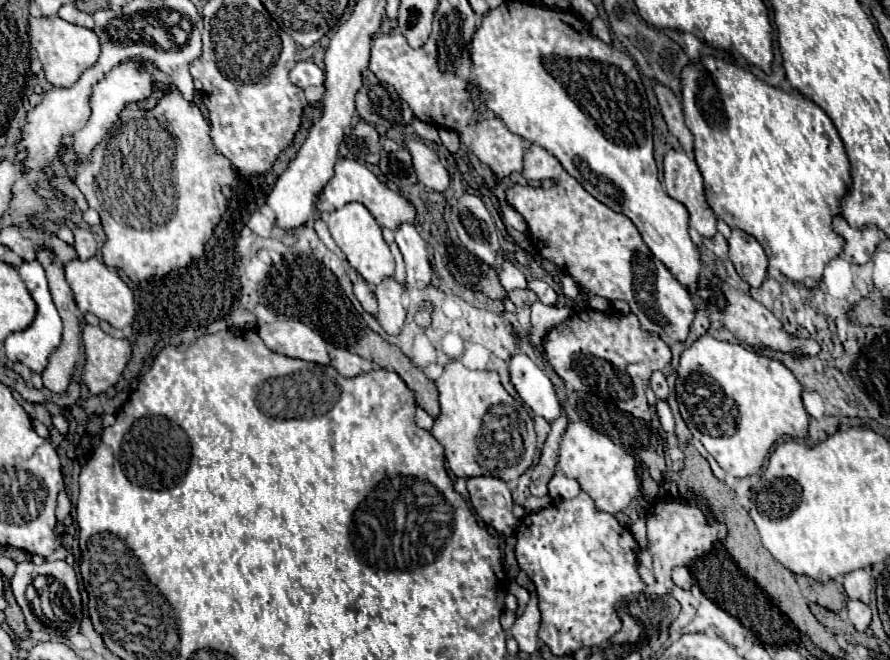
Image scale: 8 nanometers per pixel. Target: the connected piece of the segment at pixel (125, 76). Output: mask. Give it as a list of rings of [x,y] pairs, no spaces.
[[[124,60],[124,62],[120,62],[120,66],[114,66],[100,82],[96,82],[96,86],[92,86],[92,98],[88,100],[90,110],[92,110],[90,118],[88,118],[86,126],[72,136],[70,146],[60,146],[60,150],[58,150],[60,164],[72,166],[72,164],[76,164],[76,160],[90,162],[92,150],[104,140],[104,134],[108,134],[108,130],[114,126],[114,122],[118,122],[124,106],[138,104],[140,100],[146,100],[150,94],[152,94],[152,76],[150,76],[150,70],[146,70],[144,62]]]

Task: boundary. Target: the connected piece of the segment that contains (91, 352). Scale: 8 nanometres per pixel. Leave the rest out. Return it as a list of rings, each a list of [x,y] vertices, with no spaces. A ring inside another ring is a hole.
[[[84,326],[82,340],[86,350],[82,382],[90,394],[102,394],[120,380],[132,356],[132,346],[128,340],[104,334],[100,326]]]

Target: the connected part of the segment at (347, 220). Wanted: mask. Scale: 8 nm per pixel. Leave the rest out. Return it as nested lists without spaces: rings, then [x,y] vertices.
[[[350,202],[332,214],[328,214],[326,224],[330,228],[332,238],[340,246],[340,250],[346,254],[350,266],[354,266],[362,278],[370,284],[380,284],[384,278],[394,276],[394,256],[388,248],[388,244],[382,238],[382,228],[370,214],[370,210],[360,202]]]

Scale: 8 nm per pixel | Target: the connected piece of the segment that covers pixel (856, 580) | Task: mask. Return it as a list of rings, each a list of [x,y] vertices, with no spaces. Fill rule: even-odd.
[[[856,570],[844,576],[844,590],[848,594],[848,598],[856,598],[864,604],[870,602],[870,594],[872,594],[872,582],[870,582],[870,574],[866,570]]]

